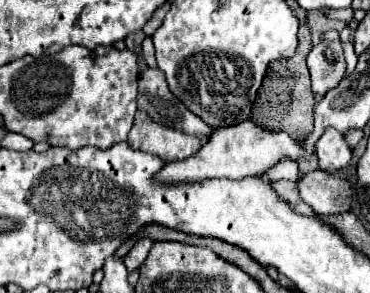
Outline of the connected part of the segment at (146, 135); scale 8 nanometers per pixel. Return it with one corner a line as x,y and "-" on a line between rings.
138,109
128,139
138,139
138,141
130,141
132,149
152,153
162,161
172,163
194,155
210,137
196,137
162,127
156,121
152,121
146,111

